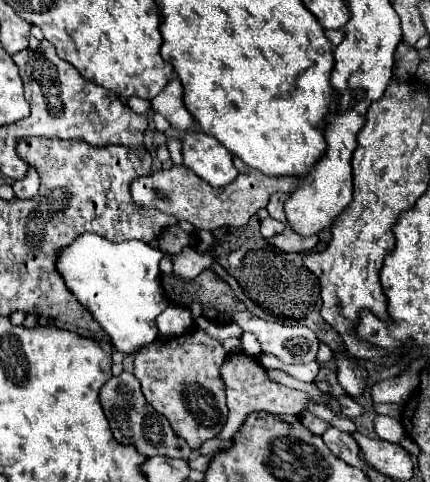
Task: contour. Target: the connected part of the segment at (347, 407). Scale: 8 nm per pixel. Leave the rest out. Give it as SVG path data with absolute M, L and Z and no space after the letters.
M348 395L338 397L338 403L342 407L342 415L348 417L348 419L356 419L356 417L360 417L364 413L364 409L356 401L352 401Z

